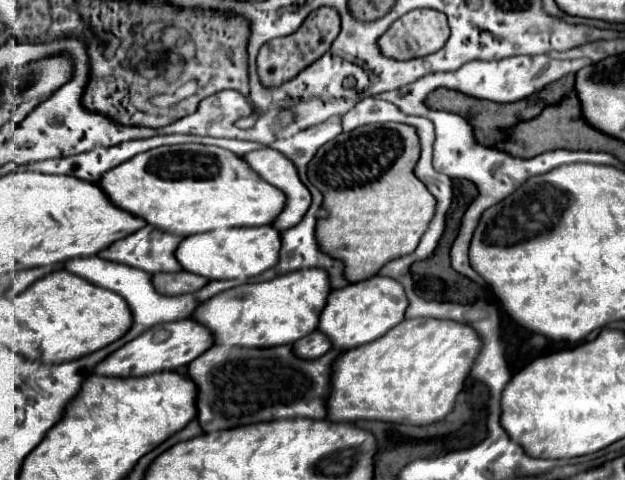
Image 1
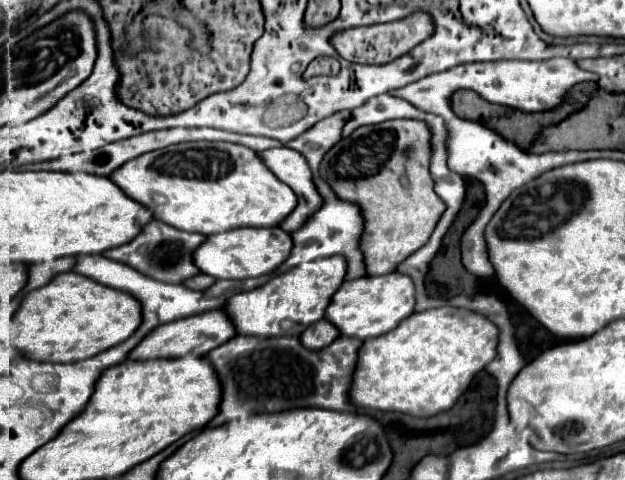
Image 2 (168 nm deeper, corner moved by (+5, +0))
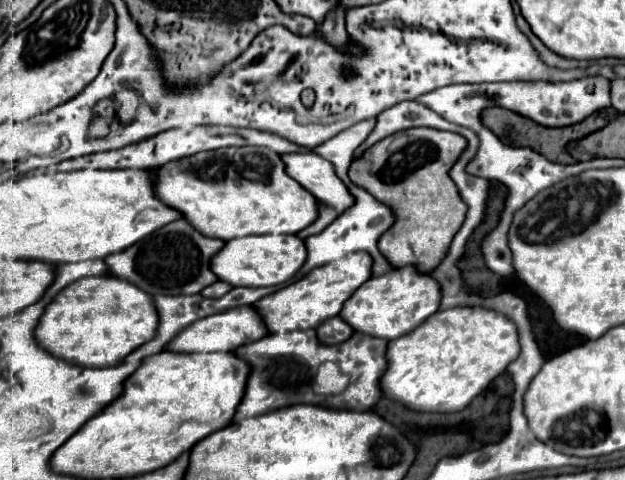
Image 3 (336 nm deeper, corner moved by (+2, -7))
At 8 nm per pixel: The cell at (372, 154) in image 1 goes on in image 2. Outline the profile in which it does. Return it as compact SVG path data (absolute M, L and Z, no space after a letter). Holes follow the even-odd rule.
M393 119L359 127L325 155L321 177L343 201L357 203L367 221L361 237L367 275L393 273L401 261L429 241L441 219L445 203L433 189L429 161L431 129L417 119Z

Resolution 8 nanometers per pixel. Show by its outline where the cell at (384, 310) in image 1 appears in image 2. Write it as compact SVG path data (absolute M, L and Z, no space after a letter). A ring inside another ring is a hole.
M389 273L381 277L361 277L353 281L345 281L339 291L333 295L325 319L329 319L341 335L357 337L361 341L379 337L395 329L405 317L409 317L415 309L415 287L409 275Z

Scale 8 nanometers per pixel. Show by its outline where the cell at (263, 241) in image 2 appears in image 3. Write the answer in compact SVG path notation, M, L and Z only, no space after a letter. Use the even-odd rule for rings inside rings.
M246 236L224 244L212 258L212 272L233 287L276 286L290 280L306 260L304 242L298 236Z

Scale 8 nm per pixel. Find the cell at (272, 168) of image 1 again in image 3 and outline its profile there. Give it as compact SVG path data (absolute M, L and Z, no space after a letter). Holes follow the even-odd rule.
M298 152L298 154L284 154L284 156L280 156L282 158L282 162L284 162L284 166L286 166L286 172L288 172L288 176L290 178L294 178L300 186L304 186L314 198L316 198L316 202L320 204L320 208L318 208L318 218L310 224L310 226L306 226L304 230L300 230L296 236L298 238L302 238L302 240L306 240L308 236L312 236L312 234L318 234L318 232L322 232L332 220L336 220L346 208L350 208L352 206L352 202L354 202L354 198L350 196L350 192L346 190L346 186L342 184L342 180L334 174L334 168L332 168L332 164L328 164L328 160L324 160L324 158L320 158L318 154L314 154L314 152Z

